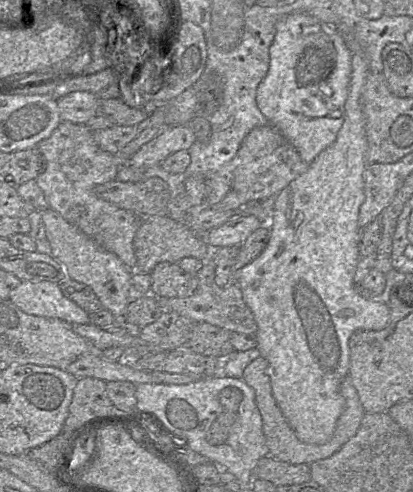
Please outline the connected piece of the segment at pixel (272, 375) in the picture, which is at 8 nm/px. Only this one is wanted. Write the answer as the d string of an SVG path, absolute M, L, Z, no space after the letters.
M344 24L334 28L351 52L352 72L344 122L335 141L315 157L304 173L275 196L269 220L269 242L258 257L236 274L243 300L257 324L256 348L260 356L268 361L267 374L273 397L296 437L303 443L317 445L331 439L345 407L340 385L349 372L351 335L359 329L382 330L390 324L387 304L379 298L361 296L353 283L360 259L358 216L365 199L364 170L368 146L361 93L367 73L371 70L353 30Z

